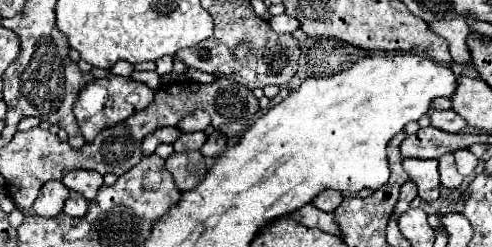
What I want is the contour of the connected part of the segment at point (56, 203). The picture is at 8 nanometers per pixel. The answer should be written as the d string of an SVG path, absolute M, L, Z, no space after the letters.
M61 181L45 183L33 203L33 213L41 217L55 217L63 211L63 205L69 197L67 187L63 187Z

